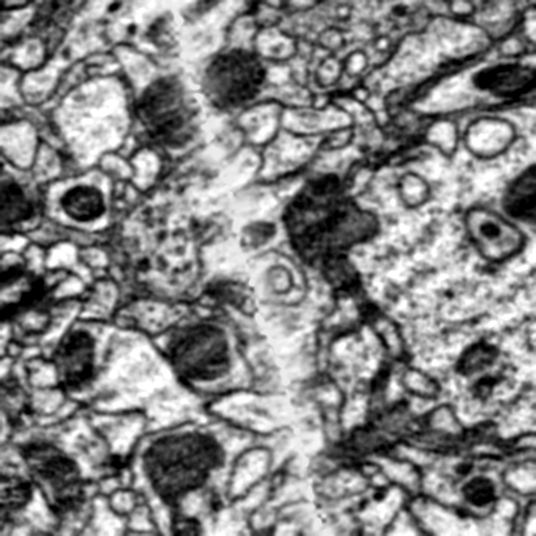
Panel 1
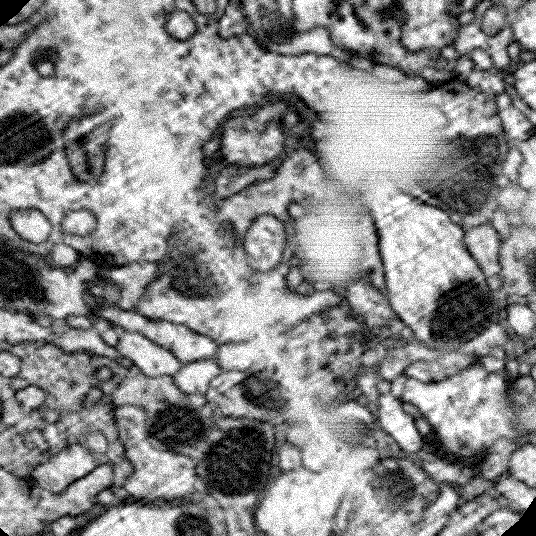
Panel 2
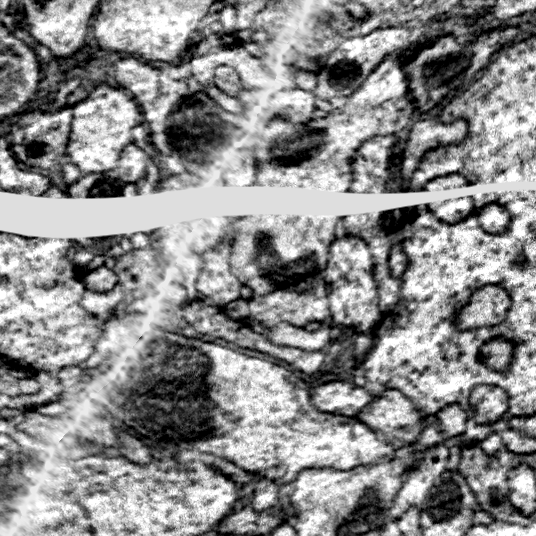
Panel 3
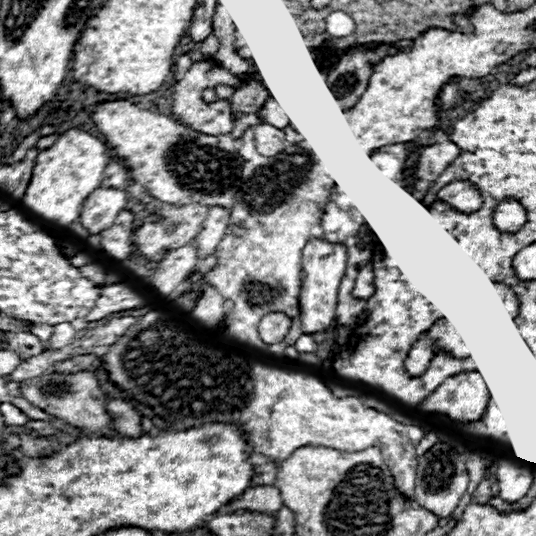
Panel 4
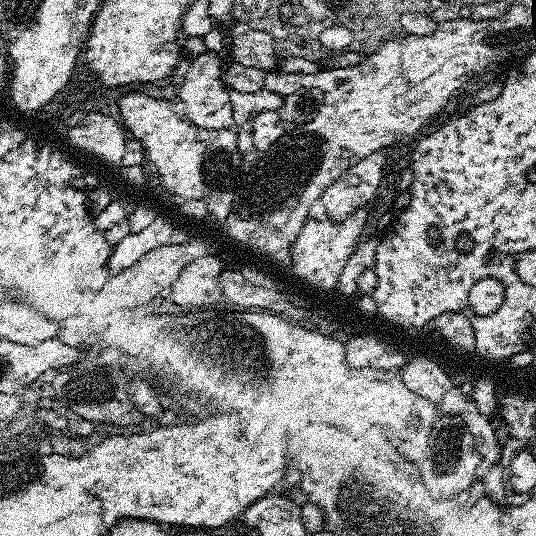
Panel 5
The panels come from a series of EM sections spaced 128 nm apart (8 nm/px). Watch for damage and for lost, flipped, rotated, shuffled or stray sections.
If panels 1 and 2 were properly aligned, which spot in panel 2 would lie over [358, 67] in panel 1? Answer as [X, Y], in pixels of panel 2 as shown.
[76, 357]

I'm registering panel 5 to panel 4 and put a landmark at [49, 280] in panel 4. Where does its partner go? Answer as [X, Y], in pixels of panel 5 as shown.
[70, 251]

